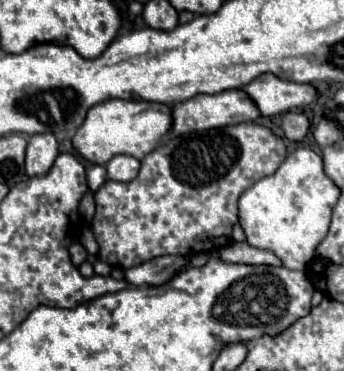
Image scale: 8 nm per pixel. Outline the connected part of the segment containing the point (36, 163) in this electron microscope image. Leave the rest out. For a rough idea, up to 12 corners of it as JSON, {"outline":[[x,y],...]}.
{"outline":[[33,134],[27,176],[45,174],[59,154],[53,134]]}

